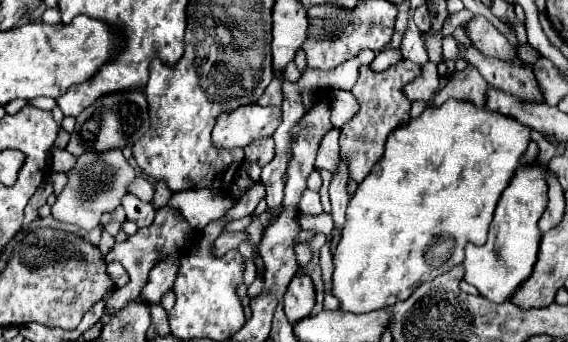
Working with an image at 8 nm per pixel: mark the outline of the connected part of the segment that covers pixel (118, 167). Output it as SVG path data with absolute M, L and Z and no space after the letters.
M111 150L99 156L91 152L79 156L77 166L71 172L67 172L67 176L69 176L67 186L57 196L57 202L51 206L53 218L59 222L77 224L81 230L89 232L99 224L103 212L111 212L121 204L121 198L127 194L127 184L133 182L135 178L135 170L123 158L121 150Z

